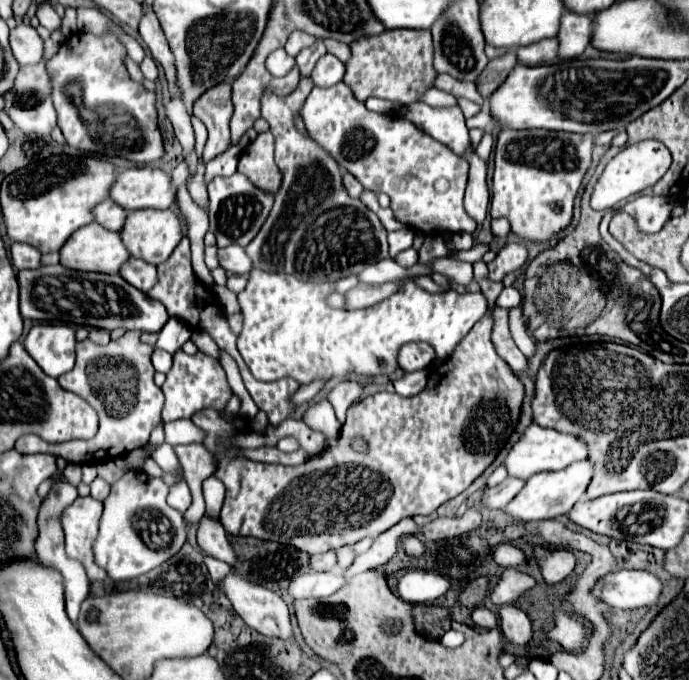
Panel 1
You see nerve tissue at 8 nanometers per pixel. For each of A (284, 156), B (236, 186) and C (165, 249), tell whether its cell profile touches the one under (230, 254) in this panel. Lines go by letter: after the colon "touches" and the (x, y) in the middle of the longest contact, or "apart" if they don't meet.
A: touches (248, 258)
B: touches (232, 244)
C: apart

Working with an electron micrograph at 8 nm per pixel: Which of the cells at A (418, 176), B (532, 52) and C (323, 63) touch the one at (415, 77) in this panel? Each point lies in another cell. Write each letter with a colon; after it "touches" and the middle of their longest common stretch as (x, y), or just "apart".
A: touches (353, 91)
B: apart
C: touches (344, 71)

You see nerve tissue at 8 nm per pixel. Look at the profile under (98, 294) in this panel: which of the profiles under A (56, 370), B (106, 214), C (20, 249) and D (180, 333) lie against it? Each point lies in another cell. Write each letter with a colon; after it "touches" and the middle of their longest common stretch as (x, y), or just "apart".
A: touches (56, 323)
B: apart
C: touches (29, 269)
D: touches (164, 324)

